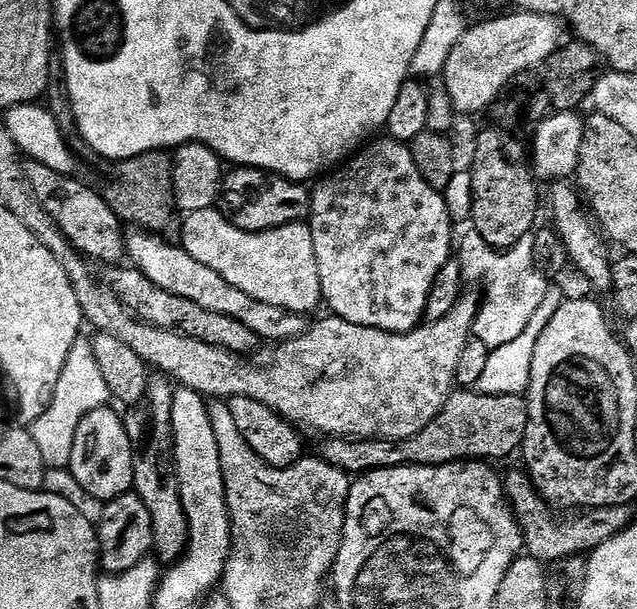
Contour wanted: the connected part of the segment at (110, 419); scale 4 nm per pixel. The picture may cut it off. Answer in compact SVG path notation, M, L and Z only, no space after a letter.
M106 406L99 410L91 410L83 422L79 422L79 430L75 430L75 442L68 449L71 472L86 492L104 502L124 496L133 486L133 451L131 438L127 438L127 430L122 413L112 412Z

